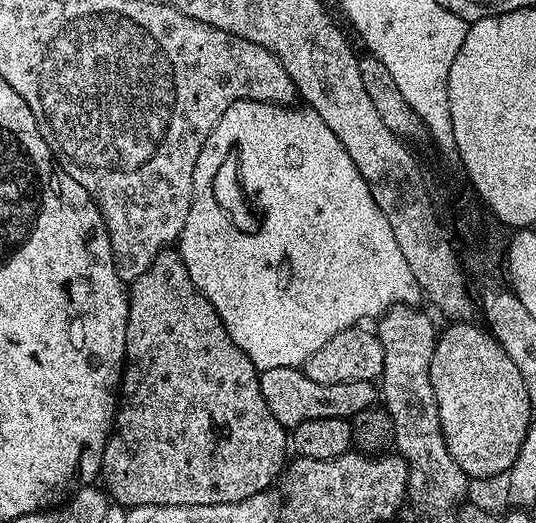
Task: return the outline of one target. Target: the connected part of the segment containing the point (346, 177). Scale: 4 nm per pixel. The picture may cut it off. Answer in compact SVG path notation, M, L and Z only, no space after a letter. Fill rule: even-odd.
M235 100L229 106L229 110L221 114L217 126L213 126L209 138L197 154L197 166L193 166L193 194L189 218L185 218L185 226L177 241L178 254L185 262L185 270L189 270L189 278L193 278L193 286L197 286L197 290L211 303L213 310L217 310L229 338L233 338L233 342L245 353L249 362L253 362L253 366L260 370L299 368L306 365L308 358L317 354L317 350L321 350L321 346L325 346L329 338L333 338L341 330L356 327L366 316L378 317L388 307L385 300L375 300L375 288L363 288L363 284L355 280L356 274L365 271L365 262L368 258L377 255L376 252L371 252L371 248L379 248L379 244L371 244L371 240L363 237L367 232L367 224L371 224L371 220L363 220L363 216L371 216L371 212L363 212L363 200L367 200L371 192L369 186L365 178L361 178L361 174L355 169L355 164L347 164L349 154L345 146L341 146L337 134L333 134L333 130L329 130L329 126L325 126L325 122L321 122L321 118L315 112L293 111L295 110L289 106L251 100L251 114L247 128L245 128L245 100ZM199 182L241 182L241 202L247 214L251 216L253 222L251 228L239 228L239 226L199 228Z

